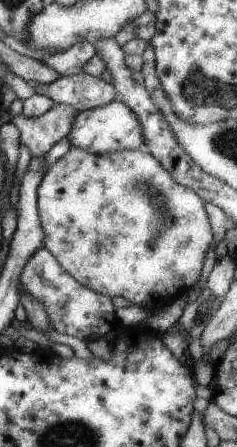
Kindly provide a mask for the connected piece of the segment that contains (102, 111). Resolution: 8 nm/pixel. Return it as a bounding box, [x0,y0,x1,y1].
[67,99,144,154]

